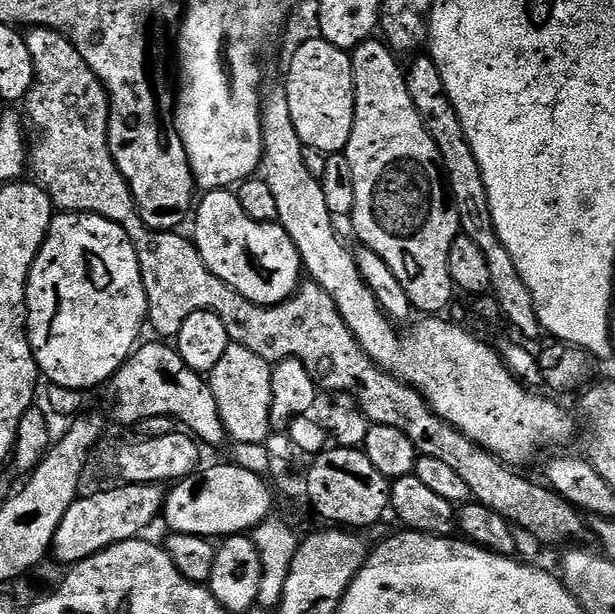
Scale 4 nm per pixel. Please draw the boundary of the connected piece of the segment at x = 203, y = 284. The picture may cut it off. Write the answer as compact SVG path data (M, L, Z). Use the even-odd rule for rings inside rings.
M29 27L29 28L26 28L24 30L23 36L24 36L25 42L27 43L27 51L31 51L31 63L33 64L33 85L29 89L29 96L26 97L24 102L23 102L23 108L25 108L27 112L29 112L29 121L30 122L28 121L28 124L31 126L31 129L32 129L31 124L33 124L33 129L35 132L37 132L37 138L35 138L34 141L32 138L32 141L31 141L31 173L32 173L32 169L33 169L33 173L34 173L34 175L32 174L32 176L35 178L36 184L40 185L41 188L45 190L45 193L47 194L47 196L50 199L52 199L54 210L60 211L62 213L94 213L95 215L99 215L103 219L107 219L111 223L115 223L119 227L123 227L123 231L127 231L127 239L131 239L131 247L135 247L135 255L139 259L139 271L143 275L143 287L147 291L147 307L149 308L149 316L147 318L147 325L148 325L148 328L150 330L153 328L154 331L157 332L154 334L156 334L156 336L158 338L161 338L161 339L176 338L177 332L179 331L179 327L183 327L183 319L187 319L187 315L195 315L195 311L211 311L215 315L219 315L219 319L223 319L223 327L227 327L227 335L229 336L230 342L233 342L235 344L241 344L243 347L247 347L248 350L253 351L253 352L255 352L255 354L259 355L260 359L263 359L263 360L268 361L270 363L276 363L278 361L286 361L287 359L291 359L293 357L299 363L303 363L303 367L307 367L307 371L311 375L311 379L313 380L313 382L317 384L318 390L325 392L325 389L326 389L326 391L329 393L346 393L347 396L354 397L355 400L353 400L353 401L355 402L357 409L359 409L361 411L361 413L364 414L366 420L369 423L372 423L374 425L382 425L383 427L395 427L395 431L403 431L403 435L407 435L407 439L411 439L411 443L414 445L414 447L417 448L418 454L420 454L420 456L422 456L422 457L434 457L435 459L440 459L442 461L442 463L444 463L444 465L446 465L446 467L451 467L455 472L457 472L457 474L461 478L463 478L463 480L465 482L467 482L467 487L471 487L471 498L472 498L472 500L478 501L479 503L483 503L483 507L491 507L491 511L499 511L499 515L503 515L503 519L507 519L509 521L509 524L516 527L518 530L520 530L520 532L522 534L524 534L523 532L530 533L530 535L533 536L535 540L542 541L542 543L545 545L561 545L562 544L561 546L564 546L566 543L576 542L576 541L573 541L576 539L576 537L581 537L584 535L584 533L587 533L587 521L584 521L584 519L586 520L586 518L583 516L582 510L578 509L576 505L572 505L571 503L567 503L567 499L563 499L560 495L558 495L554 491L554 489L549 488L548 484L540 483L541 485L536 485L535 482L528 481L528 479L525 477L520 477L520 475L517 474L520 472L518 472L518 470L516 468L513 468L513 467L510 467L510 466L504 464L502 461L500 461L499 458L496 457L495 454L488 453L486 451L486 449L484 449L483 447L479 447L479 443L475 443L471 439L467 439L467 435L463 435L462 433L460 433L458 431L457 428L455 428L455 426L453 426L451 423L447 423L445 420L443 420L443 418L441 418L441 416L439 416L438 413L436 413L436 411L434 411L430 407L430 405L428 405L425 402L425 397L422 395L422 393L420 393L420 391L418 391L417 389L412 389L411 386L405 384L404 381L399 380L398 377L391 376L390 373L386 371L386 369L380 369L380 367L378 367L377 364L374 361L372 361L369 358L369 356L363 351L363 347L359 347L359 343L355 339L355 335L351 335L351 331L347 327L347 323L343 323L343 315L339 315L339 311L335 307L335 299L331 299L331 295L327 295L327 291L323 291L323 287L319 287L316 283L314 283L314 281L306 280L304 283L298 285L297 292L294 293L292 297L289 297L288 299L286 299L283 303L279 303L278 305L256 305L255 303L251 303L250 301L248 301L248 299L246 297L244 297L243 295L239 295L235 290L233 290L233 288L231 286L229 286L227 283L223 283L223 279L219 279L218 277L216 277L216 275L214 275L212 273L211 270L209 270L209 268L207 267L207 263L203 263L203 259L199 255L199 251L197 250L197 246L193 244L192 240L190 240L190 238L188 236L180 237L180 235L179 235L180 232L177 232L177 231L162 231L160 229L149 229L147 227L147 223L143 223L143 219L139 215L139 211L137 210L137 204L135 203L135 199L131 195L131 187L127 183L127 179L123 179L123 175L119 171L119 167L115 167L115 159L113 158L113 156L111 155L111 151L109 150L109 141L108 141L108 139L105 138L105 126L107 124L107 118L109 116L109 92L107 92L107 90L105 90L105 85L95 75L95 71L91 71L91 67L87 67L87 63L83 59L83 55L79 55L79 51L75 51L75 47L59 31L55 31L54 29L39 29L36 27Z

